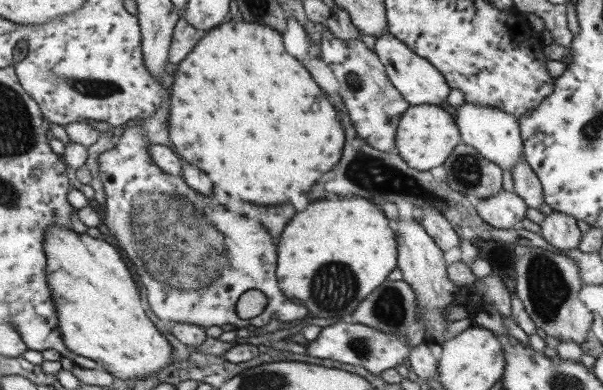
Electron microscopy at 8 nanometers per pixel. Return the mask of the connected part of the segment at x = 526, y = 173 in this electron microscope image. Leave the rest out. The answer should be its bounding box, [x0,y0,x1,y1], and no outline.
[512,157,545,211]

